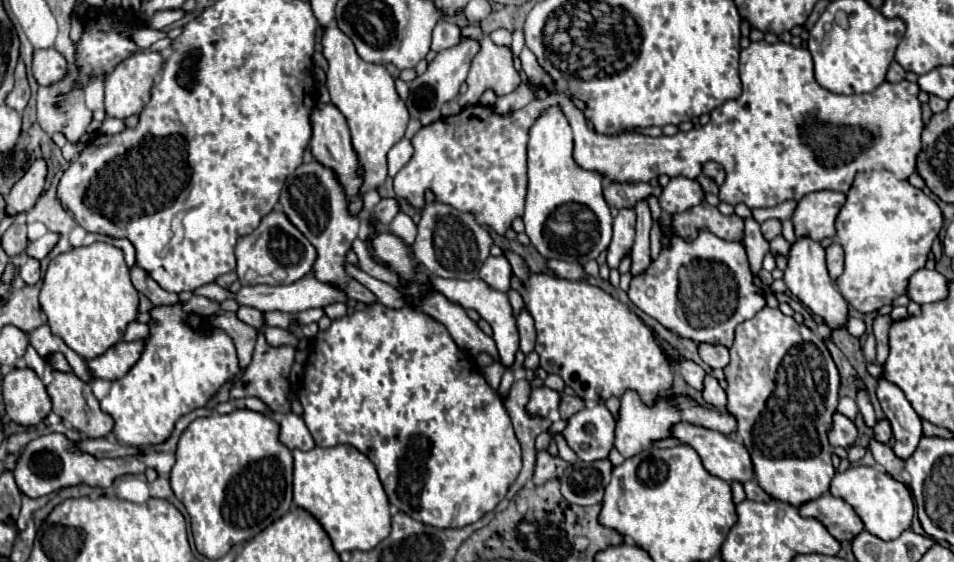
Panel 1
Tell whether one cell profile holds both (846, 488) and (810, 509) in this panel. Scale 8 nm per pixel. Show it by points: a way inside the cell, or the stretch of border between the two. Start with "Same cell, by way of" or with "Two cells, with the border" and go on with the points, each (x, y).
Two cells, with the border (829, 492), (833, 497), (841, 498), (853, 507), (859, 519), (863, 522), (864, 530)

